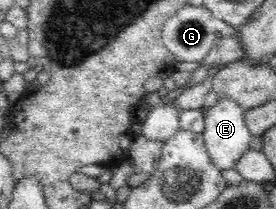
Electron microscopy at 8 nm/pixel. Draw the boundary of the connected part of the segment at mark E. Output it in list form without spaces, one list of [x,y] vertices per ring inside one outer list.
[[[224,97],[218,99],[215,105],[208,107],[203,105],[202,110],[205,115],[205,127],[202,134],[212,162],[221,170],[235,168],[240,157],[251,149],[252,132],[248,130],[244,108],[236,100]]]

